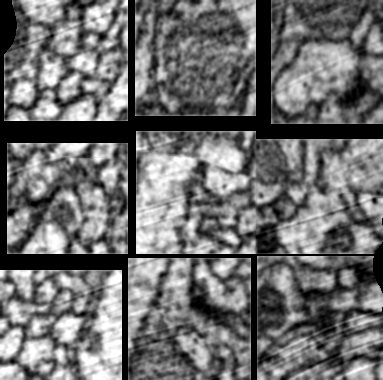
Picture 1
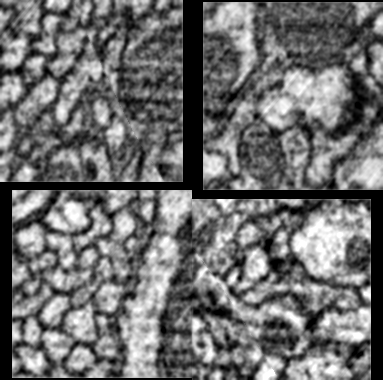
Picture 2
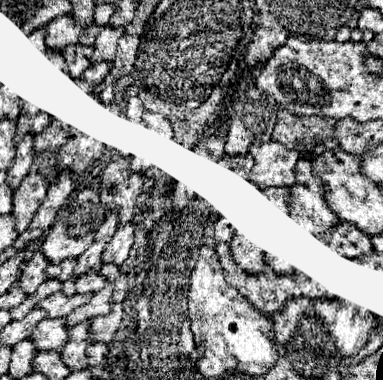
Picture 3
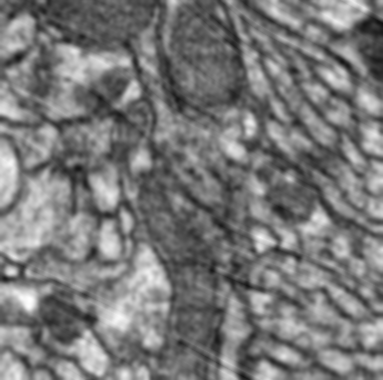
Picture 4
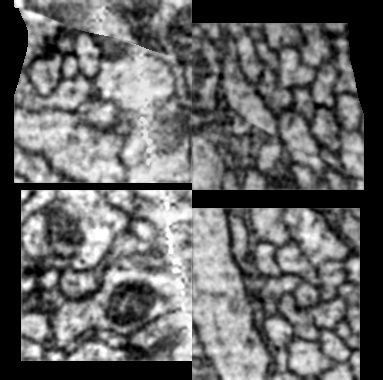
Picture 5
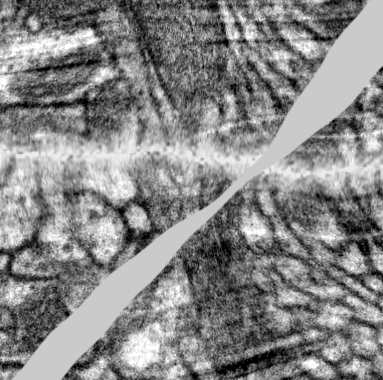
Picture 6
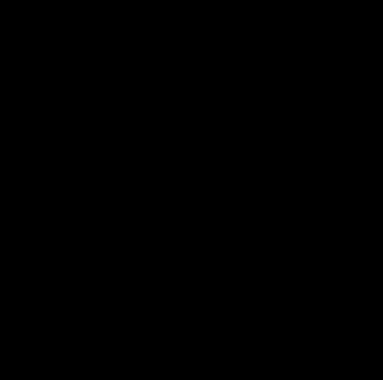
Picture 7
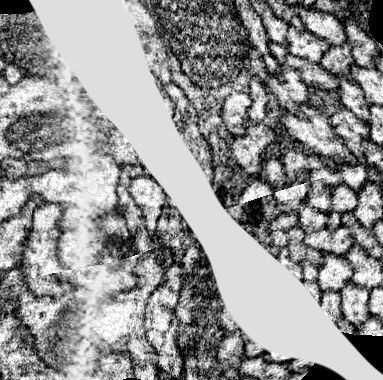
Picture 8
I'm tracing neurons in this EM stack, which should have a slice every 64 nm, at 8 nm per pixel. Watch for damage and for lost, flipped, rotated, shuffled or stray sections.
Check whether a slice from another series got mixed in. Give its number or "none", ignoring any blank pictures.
none

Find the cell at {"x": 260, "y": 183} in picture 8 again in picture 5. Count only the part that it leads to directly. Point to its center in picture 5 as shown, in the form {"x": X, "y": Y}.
{"x": 264, "y": 252}

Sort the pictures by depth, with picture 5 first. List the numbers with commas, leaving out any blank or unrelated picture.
5, 1, 2, 4, 3, 6, 8

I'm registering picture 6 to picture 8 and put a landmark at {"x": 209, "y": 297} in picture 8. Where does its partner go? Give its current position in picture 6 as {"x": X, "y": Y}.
{"x": 239, "y": 307}

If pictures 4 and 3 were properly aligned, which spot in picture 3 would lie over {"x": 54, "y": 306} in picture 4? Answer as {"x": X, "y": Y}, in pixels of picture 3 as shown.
{"x": 319, "y": 339}

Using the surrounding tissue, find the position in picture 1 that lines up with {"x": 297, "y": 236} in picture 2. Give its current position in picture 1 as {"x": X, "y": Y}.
{"x": 283, "y": 224}

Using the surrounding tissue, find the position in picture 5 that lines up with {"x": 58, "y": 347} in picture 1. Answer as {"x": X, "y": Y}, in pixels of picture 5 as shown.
{"x": 283, "y": 346}

